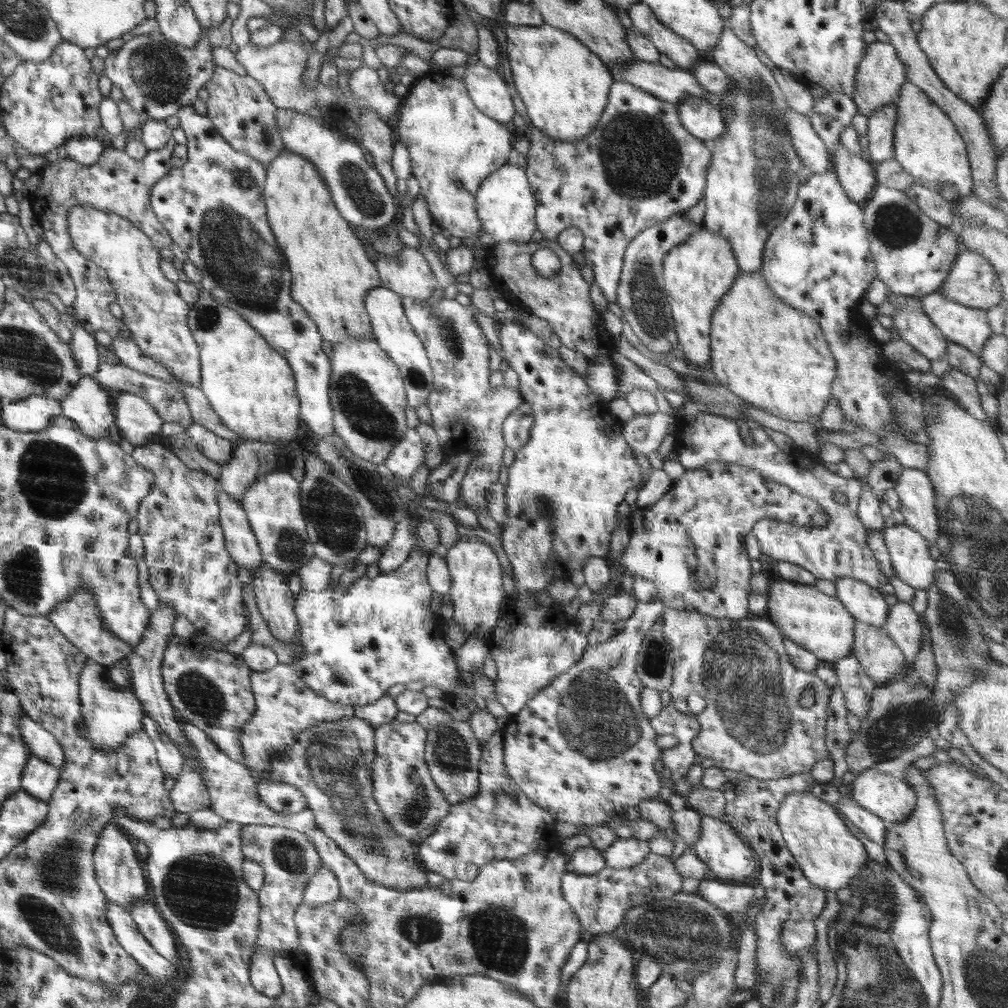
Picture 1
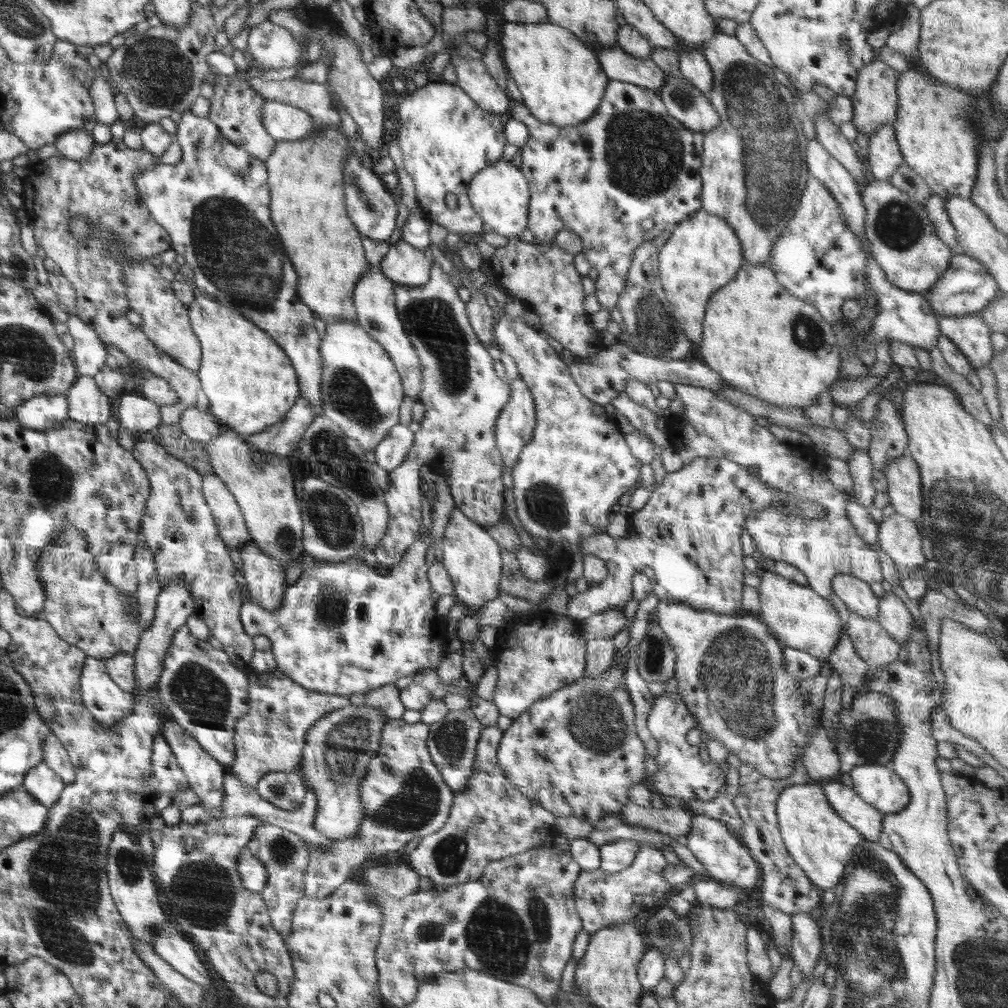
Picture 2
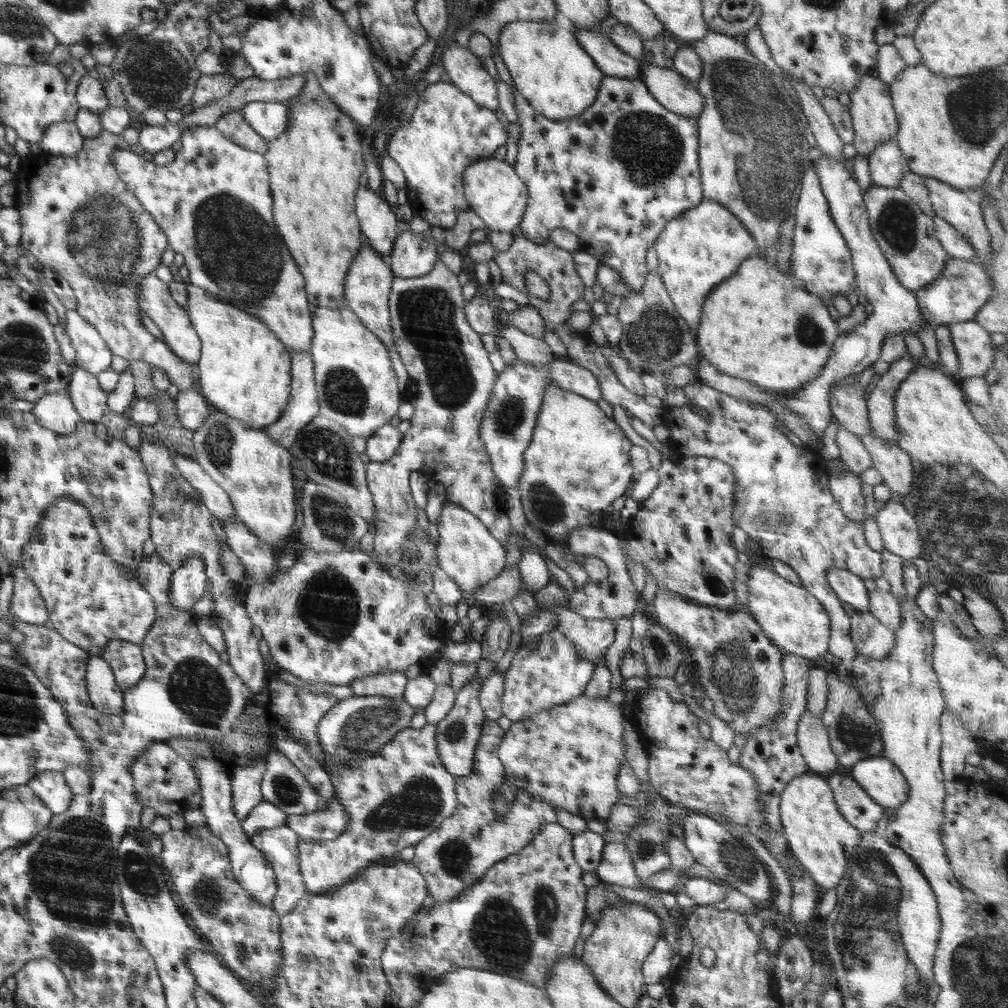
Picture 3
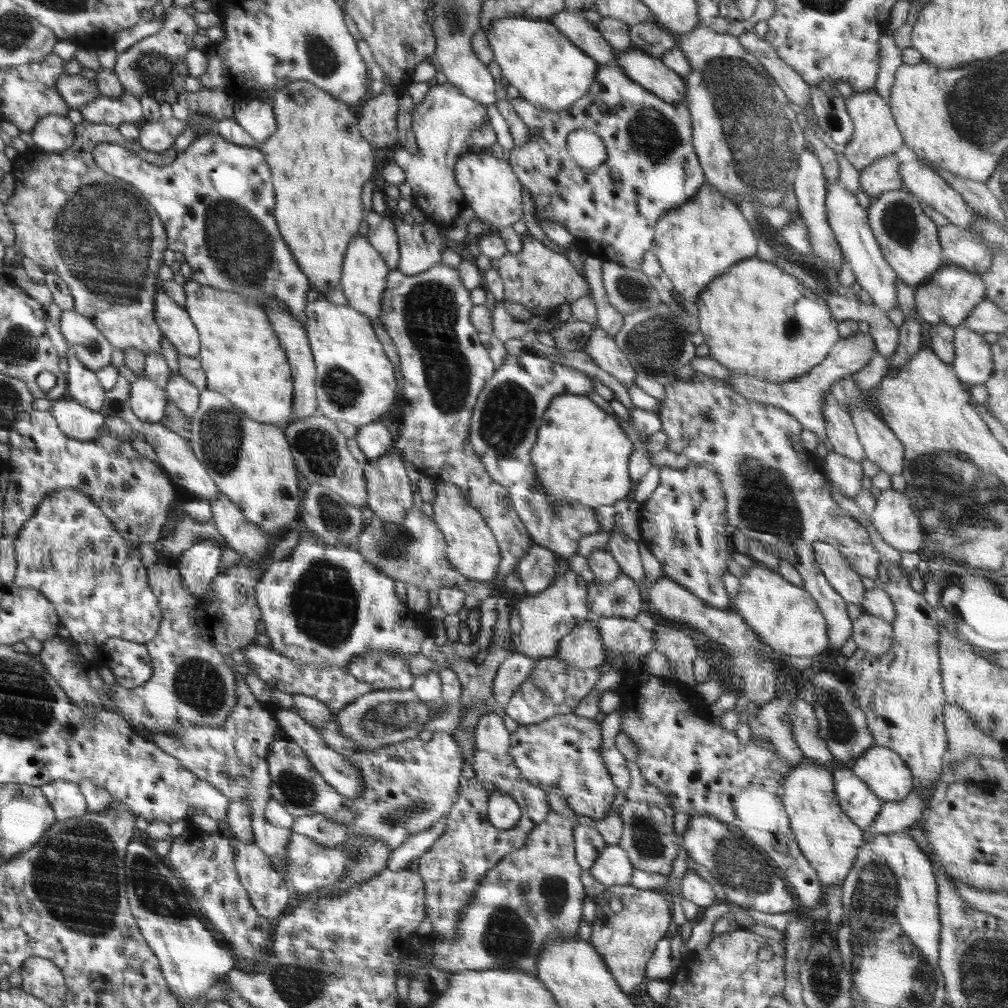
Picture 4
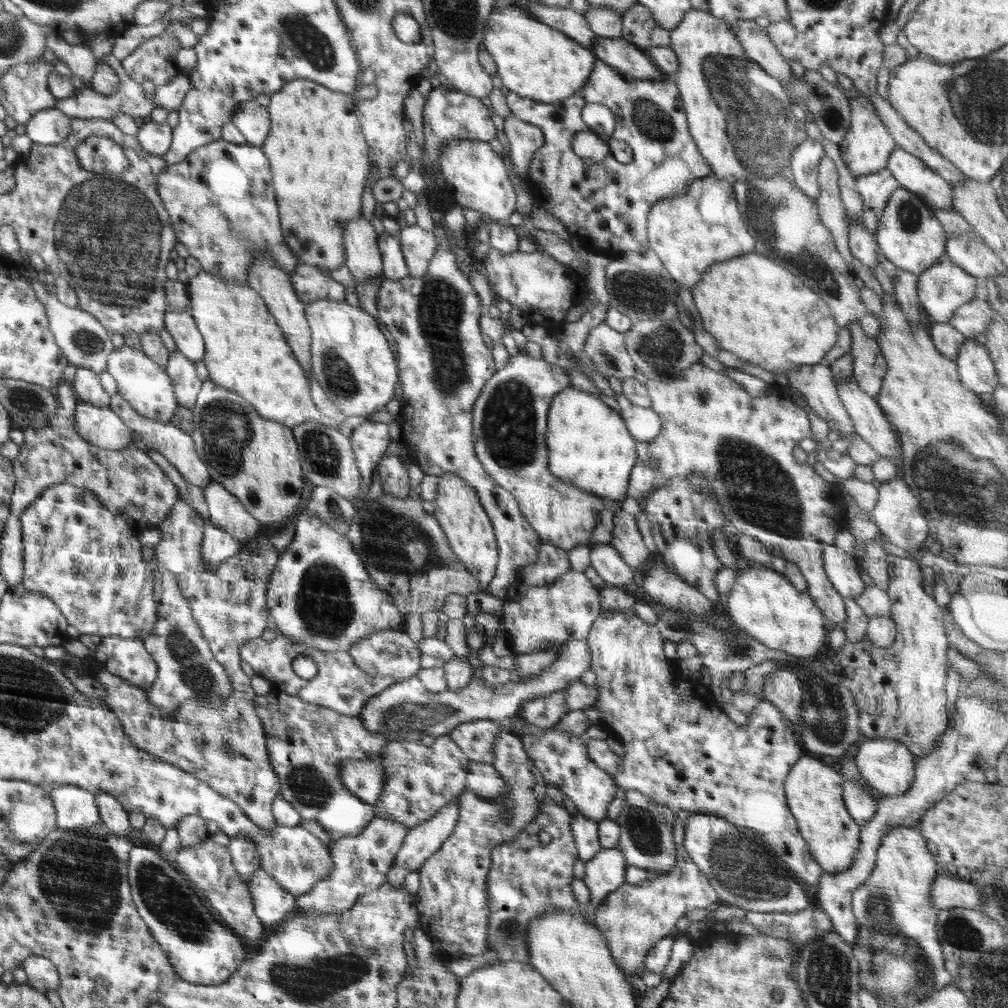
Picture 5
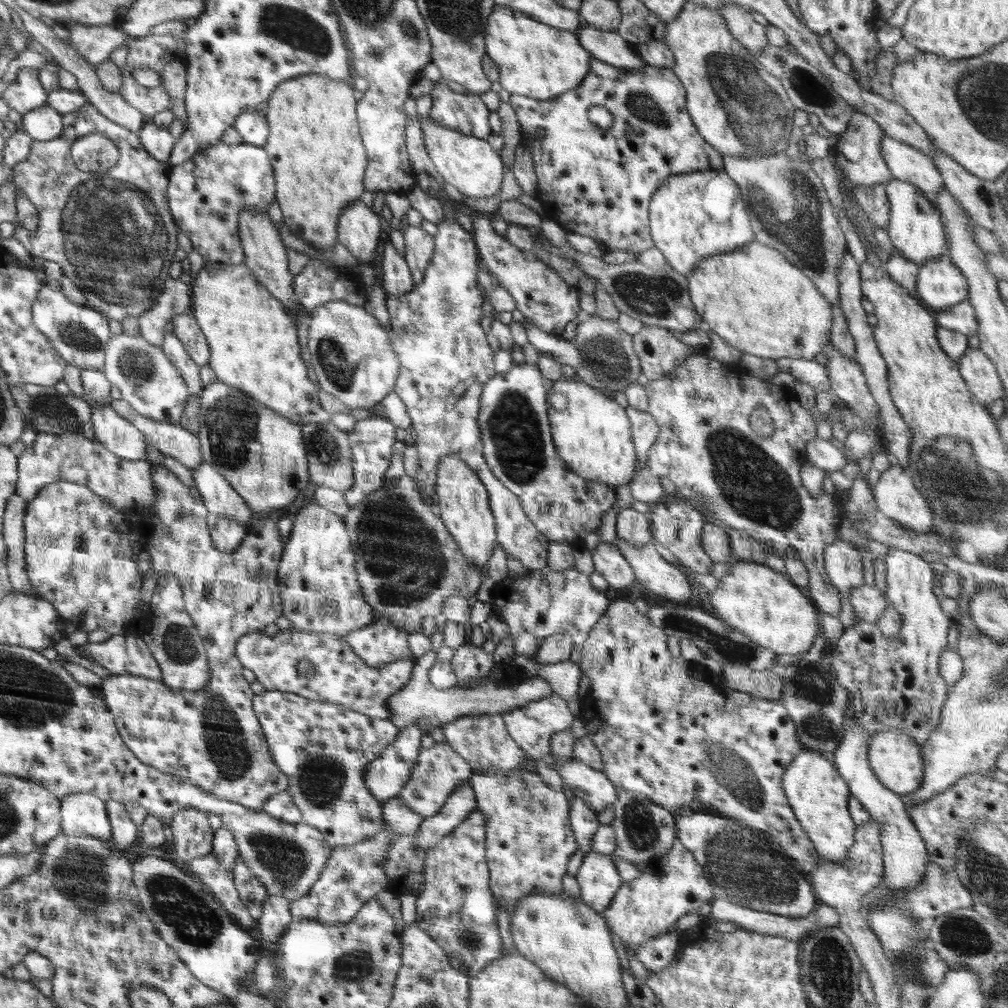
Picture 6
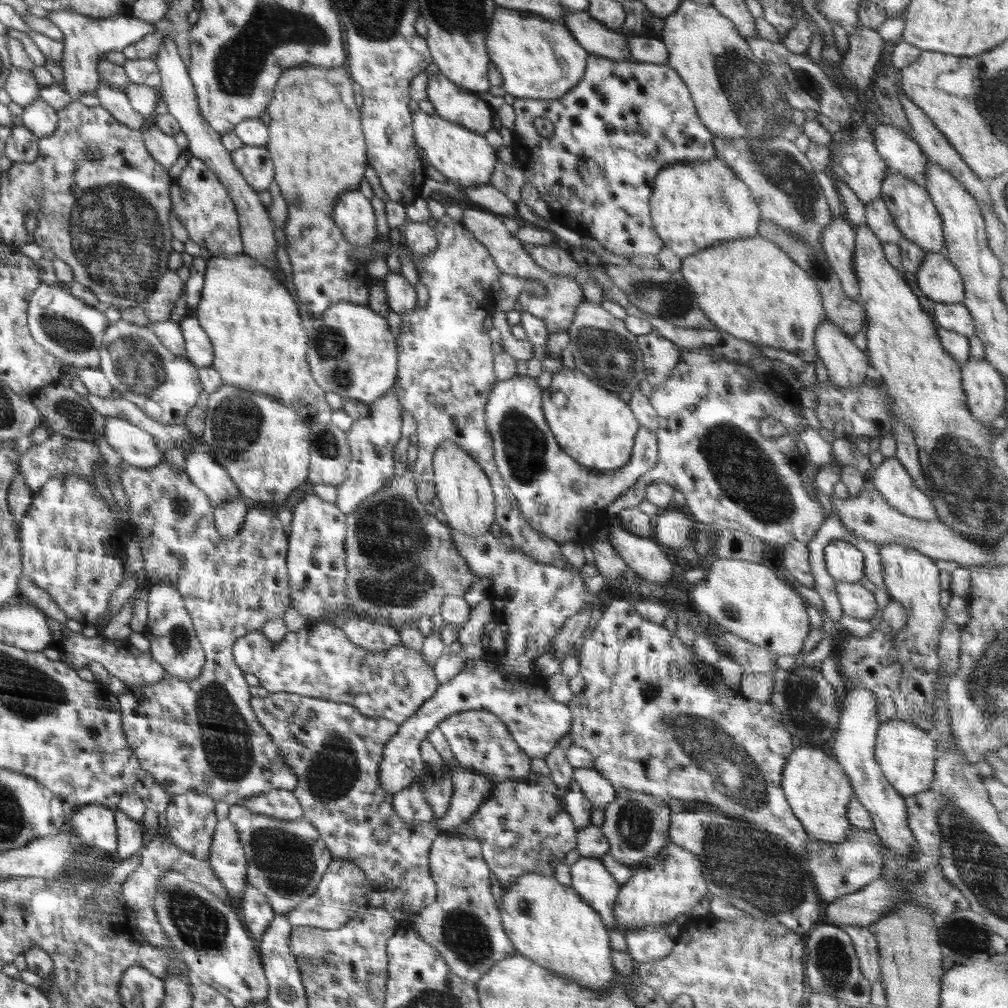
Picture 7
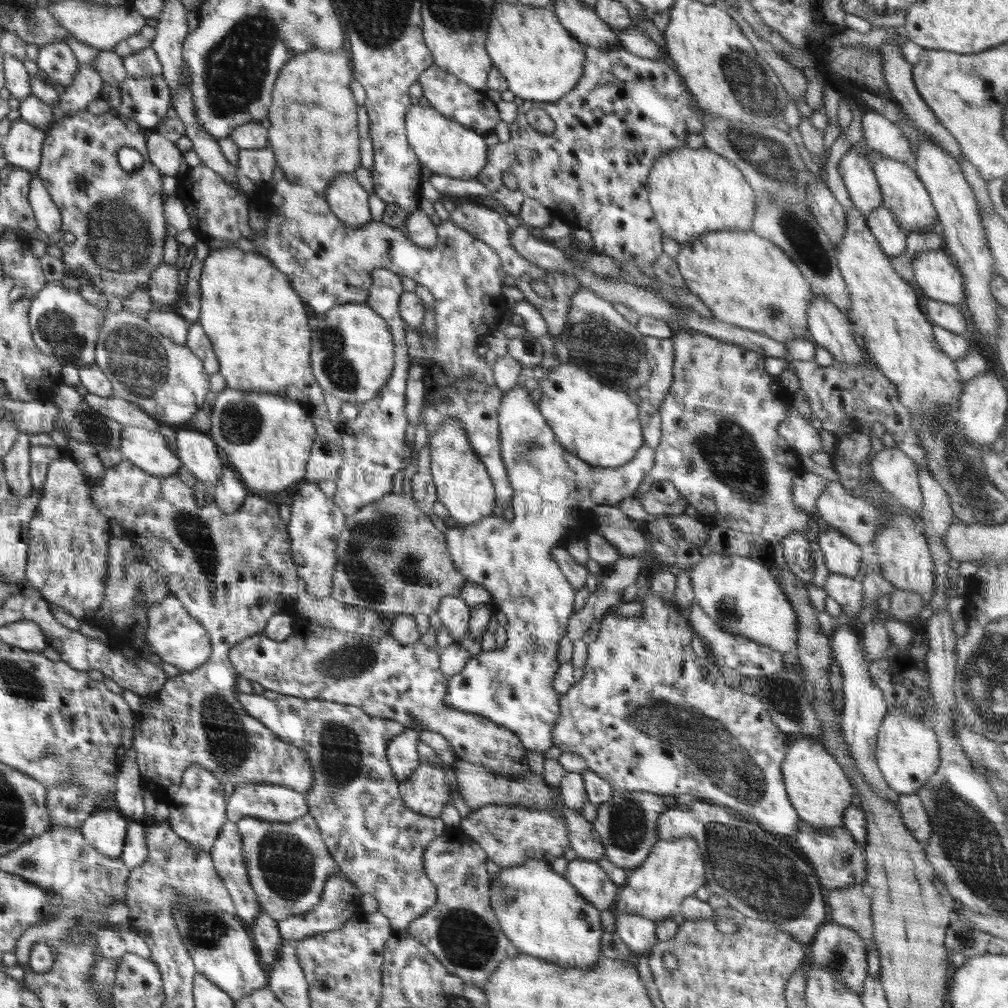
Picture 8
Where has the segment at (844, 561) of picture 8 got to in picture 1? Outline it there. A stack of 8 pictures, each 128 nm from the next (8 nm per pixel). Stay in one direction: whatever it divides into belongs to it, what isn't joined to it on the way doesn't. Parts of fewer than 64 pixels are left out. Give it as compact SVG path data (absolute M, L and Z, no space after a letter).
M852 577L835 580L836 597L855 619L882 627L888 617L888 604L879 588Z

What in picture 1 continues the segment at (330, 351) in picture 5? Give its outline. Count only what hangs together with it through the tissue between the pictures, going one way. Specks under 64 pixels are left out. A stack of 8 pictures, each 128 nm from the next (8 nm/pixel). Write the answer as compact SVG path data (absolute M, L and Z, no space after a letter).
M354 337L332 347L329 400L333 410L333 432L360 458L375 465L384 464L390 449L407 430L407 397L396 364L382 351L376 339Z

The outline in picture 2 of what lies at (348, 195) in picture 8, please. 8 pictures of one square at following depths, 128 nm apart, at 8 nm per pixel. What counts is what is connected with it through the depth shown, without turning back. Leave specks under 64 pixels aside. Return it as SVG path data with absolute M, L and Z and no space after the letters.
M370 265L370 269L366 273L362 273L358 283L354 285L352 297L354 298L359 325L382 345L388 357L393 361L398 375L401 376L404 394L417 401L423 386L420 362L414 351L414 346L410 344L410 340L408 340L408 336L406 336L406 332L400 324L400 318L398 318L398 312L396 312L394 291L394 282L382 273L380 266Z

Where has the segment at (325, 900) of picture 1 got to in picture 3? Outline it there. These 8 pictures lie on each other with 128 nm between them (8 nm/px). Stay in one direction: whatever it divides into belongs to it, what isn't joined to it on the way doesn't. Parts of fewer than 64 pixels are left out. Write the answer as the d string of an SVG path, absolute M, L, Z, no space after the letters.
M426 724L416 730L411 726L398 732L390 742L365 759L356 759L350 765L326 763L325 771L335 788L335 796L340 798L344 810L348 812L349 824L342 835L332 841L300 839L297 845L298 864L304 886L308 893L315 895L336 892L341 885L354 878L362 868L370 867L370 862L380 858L392 858L396 852L415 846L426 836L434 833L446 817L452 816L458 804L455 793L455 777L444 769L436 743L436 725Z

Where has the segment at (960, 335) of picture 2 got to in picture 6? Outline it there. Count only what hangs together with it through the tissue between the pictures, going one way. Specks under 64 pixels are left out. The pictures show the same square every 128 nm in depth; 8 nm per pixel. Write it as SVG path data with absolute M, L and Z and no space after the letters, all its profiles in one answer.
M972 345L958 364L962 381L978 403L986 407L996 400L1006 400L1003 383L994 364L979 348Z

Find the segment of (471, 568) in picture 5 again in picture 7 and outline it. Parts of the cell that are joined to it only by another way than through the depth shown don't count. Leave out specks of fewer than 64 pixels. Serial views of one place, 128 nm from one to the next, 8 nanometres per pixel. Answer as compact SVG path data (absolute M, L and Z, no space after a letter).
M444 440L434 453L433 479L435 497L442 503L442 512L446 515L450 528L466 534L480 535L486 533L495 518L495 497L490 479L474 457L471 457L452 440Z

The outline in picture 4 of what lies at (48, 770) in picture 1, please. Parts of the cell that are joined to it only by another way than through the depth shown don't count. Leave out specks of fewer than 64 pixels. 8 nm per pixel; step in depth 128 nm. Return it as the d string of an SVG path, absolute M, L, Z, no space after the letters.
M54 780L41 787L49 803L56 813L58 821L82 818L86 812L89 812L86 805L86 797L82 795L78 783L68 780Z

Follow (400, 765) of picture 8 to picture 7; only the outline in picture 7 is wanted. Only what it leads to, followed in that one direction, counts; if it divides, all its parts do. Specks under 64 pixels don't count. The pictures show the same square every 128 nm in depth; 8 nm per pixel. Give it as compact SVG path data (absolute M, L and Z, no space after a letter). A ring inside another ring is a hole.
M528 375L513 376L505 382L497 380L494 384L486 404L486 425L492 438L494 463L530 528L561 544L588 540L596 531L595 522L610 504L654 468L658 462L657 437L640 427L631 458L624 467L604 473L592 471L558 445L543 414L541 392L537 380ZM490 527L486 533L480 535L466 534L452 528L450 528L450 532L456 551L464 558L470 572L476 574L479 579L486 578L491 582L492 605L494 609L501 610L504 622L508 626L506 648L505 651L497 652L498 656L495 656L495 653L486 653L482 655L482 659L468 661L452 680L439 685L433 697L421 704L417 712L406 719L398 728L398 732L385 744L378 772L378 783L382 789L386 789L393 795L414 783L427 768L420 756L420 744L427 739L428 734L442 720L455 717L457 713L466 710L492 712L502 720L518 746L530 758L545 759L548 753L557 746L558 741L568 734L572 717L570 709L566 705L550 698L546 691L545 679L538 673L534 662L539 655L549 649L551 640L559 634L566 619L576 615L582 609L591 608L591 606L595 606L595 609L603 609L603 605L598 602L600 596L590 595L586 592L581 574L566 571L566 568L555 567L554 564L534 561L532 557L528 557L528 553L524 553L518 544L514 543L514 540L502 540L502 535L498 536L498 528Z

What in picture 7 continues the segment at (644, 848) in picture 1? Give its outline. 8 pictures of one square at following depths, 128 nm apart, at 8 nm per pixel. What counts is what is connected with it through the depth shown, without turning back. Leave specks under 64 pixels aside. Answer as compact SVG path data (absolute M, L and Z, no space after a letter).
M580 858L578 862L572 864L571 874L571 887L600 914L604 926L618 929L613 909L614 904L617 904L621 885L614 881L600 858Z

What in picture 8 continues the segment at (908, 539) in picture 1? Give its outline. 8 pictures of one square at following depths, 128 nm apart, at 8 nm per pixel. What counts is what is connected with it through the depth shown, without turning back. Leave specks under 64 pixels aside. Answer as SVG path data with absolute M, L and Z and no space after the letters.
M883 447L869 458L870 476L895 497L899 506L921 512L923 495L918 481L918 467L898 447Z

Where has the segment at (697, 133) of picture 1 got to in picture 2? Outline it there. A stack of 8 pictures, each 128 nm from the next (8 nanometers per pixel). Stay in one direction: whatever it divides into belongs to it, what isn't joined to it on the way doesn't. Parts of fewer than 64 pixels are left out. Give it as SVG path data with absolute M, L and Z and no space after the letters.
M668 74L658 93L668 114L692 131L704 133L720 123L708 97L682 77Z

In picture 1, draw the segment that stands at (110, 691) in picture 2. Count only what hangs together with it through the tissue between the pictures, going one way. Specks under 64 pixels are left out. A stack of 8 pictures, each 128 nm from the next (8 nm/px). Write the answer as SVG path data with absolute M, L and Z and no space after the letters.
M87 659L80 676L80 697L84 726L80 735L96 747L116 749L126 744L126 737L142 730L145 714L141 701L128 688L118 686L109 674L109 667Z

